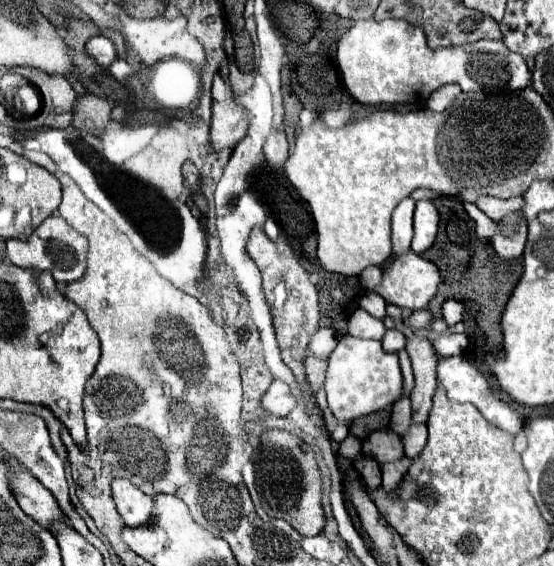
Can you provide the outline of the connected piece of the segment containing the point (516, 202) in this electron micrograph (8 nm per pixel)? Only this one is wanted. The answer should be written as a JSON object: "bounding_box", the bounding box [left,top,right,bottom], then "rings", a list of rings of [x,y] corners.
{"bounding_box":[476,197,522,221],"rings":[[[480,197],[476,201],[478,209],[484,211],[492,221],[500,221],[502,217],[510,213],[522,211],[522,197],[510,197],[510,199],[498,199],[498,197]]]}

